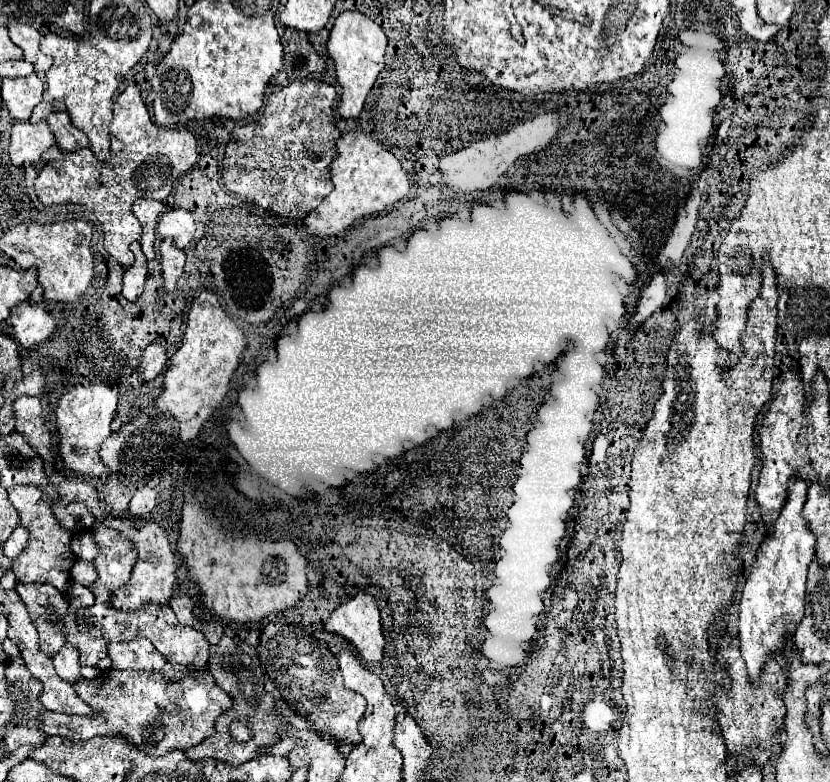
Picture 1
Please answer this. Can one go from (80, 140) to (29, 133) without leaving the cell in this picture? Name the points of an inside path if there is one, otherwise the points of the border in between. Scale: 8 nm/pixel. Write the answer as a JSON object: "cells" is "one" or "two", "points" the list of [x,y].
{"cells":"two","points":[[46,119],[46,122],[49,124],[52,134],[54,134],[55,136],[55,143]]}

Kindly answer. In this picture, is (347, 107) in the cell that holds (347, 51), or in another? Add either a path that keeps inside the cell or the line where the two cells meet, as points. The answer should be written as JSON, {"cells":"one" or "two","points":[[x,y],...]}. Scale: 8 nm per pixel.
{"cells":"one","points":[[350,78]]}

